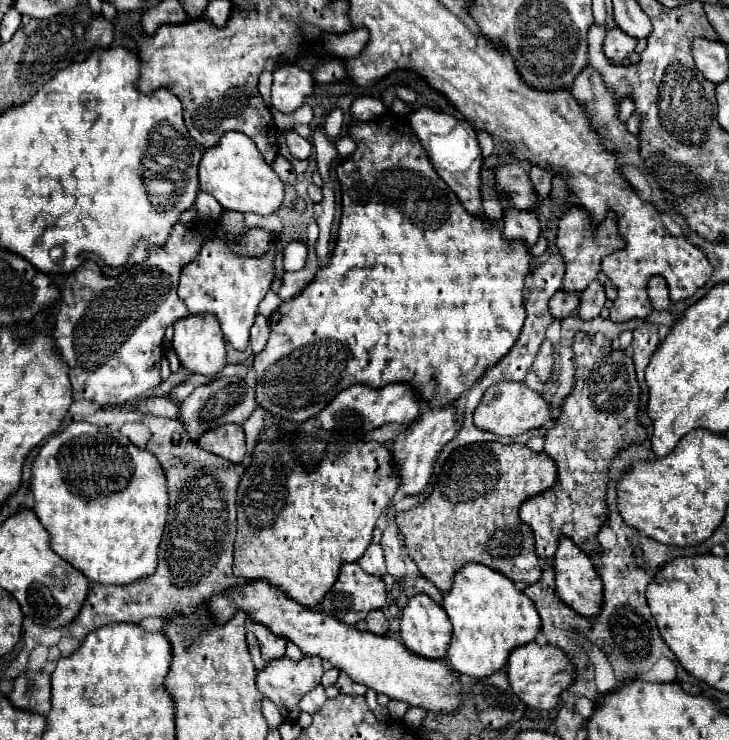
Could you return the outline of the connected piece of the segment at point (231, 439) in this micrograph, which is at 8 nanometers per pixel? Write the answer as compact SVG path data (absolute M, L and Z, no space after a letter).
M237 424L217 426L217 430L209 430L209 434L201 434L197 444L207 452L213 452L235 464L241 462L245 456L245 432Z

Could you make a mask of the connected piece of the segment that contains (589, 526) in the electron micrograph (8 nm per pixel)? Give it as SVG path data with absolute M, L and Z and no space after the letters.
M585 332L575 334L571 348L575 356L575 388L569 396L565 396L559 418L545 432L545 446L543 446L545 454L549 454L557 466L557 480L549 490L527 498L519 510L519 518L533 528L537 554L543 558L553 558L557 550L557 538L561 534L569 536L587 554L601 550L597 542L597 530L607 520L607 502L605 502L607 460L613 454L617 454L619 448L631 442L639 444L647 438L647 430L637 420L639 384L635 380L633 358L625 350L617 350L611 344L603 344L603 346L595 344L595 340Z

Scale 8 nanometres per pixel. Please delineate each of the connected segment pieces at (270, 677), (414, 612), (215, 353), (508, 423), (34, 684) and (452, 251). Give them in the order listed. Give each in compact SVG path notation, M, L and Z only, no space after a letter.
M287 656L269 662L259 674L257 674L257 688L259 692L269 698L271 702L277 704L279 712L283 714L285 720L295 722L297 714L299 714L299 700L305 696L305 692L313 690L313 686L317 686L321 682L323 676L323 666L321 666L321 658L317 656L303 656L301 660L291 660Z
M415 594L407 600L407 606L401 612L399 632L413 654L435 660L447 654L451 622L433 598L427 598L427 594Z
M191 314L187 318L179 318L175 324L173 334L173 350L181 360L181 366L189 372L215 376L225 366L225 338L221 334L217 318L213 314Z
M499 382L497 386L489 386L489 390L485 390L477 410L473 412L473 424L481 430L487 430L491 434L499 434L499 436L517 436L525 430L533 430L539 428L543 424L547 424L549 418L549 406L547 402L541 398L541 394L537 394L535 390L521 386L519 382Z
M23 672L15 678L13 692L9 700L17 708L25 708L31 712L39 712L43 716L51 710L51 678L47 672Z
M397 116L397 128L393 132L383 132L375 120L371 122L361 122L361 120L351 120L347 134L353 138L357 144L355 152L337 166L337 178L341 182L341 206L343 206L343 216L339 224L339 236L335 242L335 250L331 256L331 262L321 268L315 278L303 288L301 294L291 298L289 302L283 302L271 316L271 336L267 346L255 354L255 372L257 372L257 404L263 406L267 412L273 416L285 418L289 422L301 424L307 418L313 418L317 412L321 412L343 388L349 388L353 384L365 384L371 388L381 388L391 382L407 382L415 386L425 402L429 406L447 406L455 402L463 390L471 388L479 376L493 366L499 358L503 358L509 348L515 344L523 320L525 320L525 308L523 308L523 280L531 272L529 262L531 262L531 252L525 242L521 240L507 240L503 238L501 230L497 230L497 222L487 220L477 214L469 214L457 194L439 178L439 174L433 170L427 154L423 152L421 142L413 134L409 120L405 116Z

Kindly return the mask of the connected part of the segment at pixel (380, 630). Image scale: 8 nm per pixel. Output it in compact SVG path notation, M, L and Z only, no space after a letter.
M371 610L365 618L367 622L367 630L375 632L375 634L387 634L389 632L389 622L383 614L383 610Z

